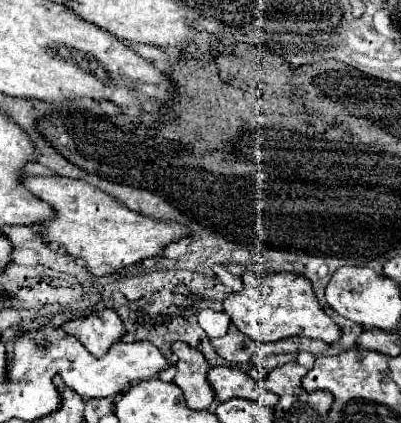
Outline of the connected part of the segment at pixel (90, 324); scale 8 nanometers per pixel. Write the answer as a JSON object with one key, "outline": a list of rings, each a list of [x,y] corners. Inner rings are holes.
{"outline":[[[104,309],[102,315],[88,315],[86,319],[74,319],[74,321],[68,321],[62,325],[64,333],[68,333],[70,337],[76,337],[84,347],[94,356],[104,356],[110,345],[116,343],[122,335],[124,335],[124,325],[120,321],[120,317],[116,315],[114,309]]]}

